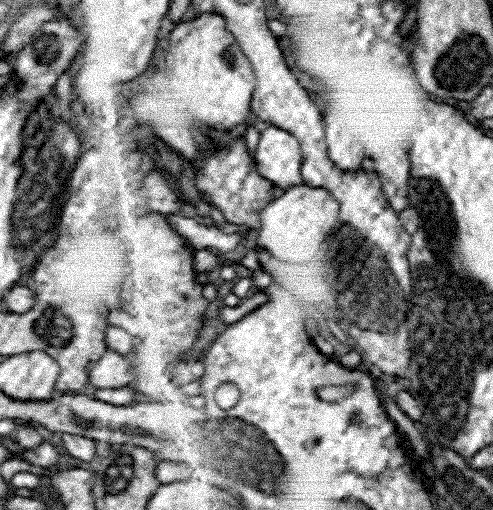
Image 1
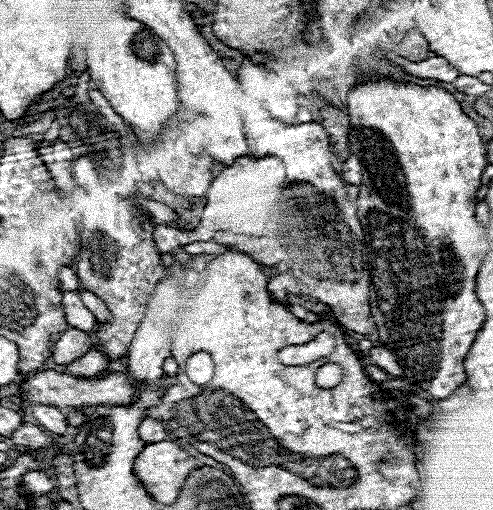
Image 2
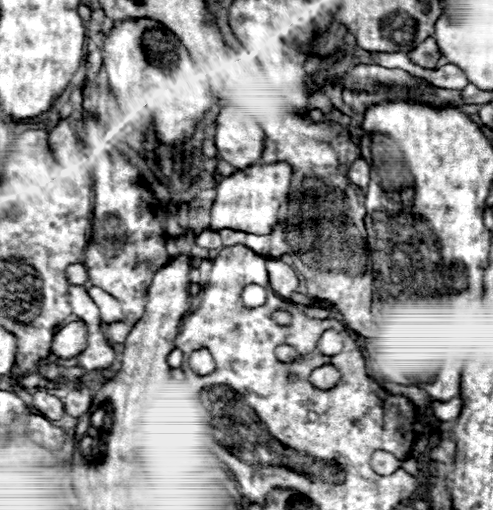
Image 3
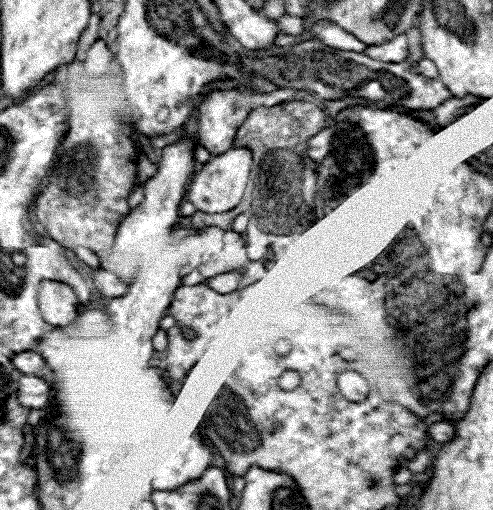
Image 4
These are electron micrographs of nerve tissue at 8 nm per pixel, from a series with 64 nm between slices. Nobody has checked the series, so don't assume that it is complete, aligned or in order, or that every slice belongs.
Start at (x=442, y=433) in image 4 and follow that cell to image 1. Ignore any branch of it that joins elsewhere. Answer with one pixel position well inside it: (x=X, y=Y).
(x=485, y=459)

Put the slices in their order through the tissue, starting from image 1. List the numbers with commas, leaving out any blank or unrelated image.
1, 2, 3, 4

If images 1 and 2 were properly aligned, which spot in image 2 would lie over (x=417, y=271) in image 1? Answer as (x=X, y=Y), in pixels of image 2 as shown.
(x=371, y=222)

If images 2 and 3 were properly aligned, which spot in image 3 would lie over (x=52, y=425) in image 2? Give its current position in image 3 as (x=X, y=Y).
(x=51, y=413)

